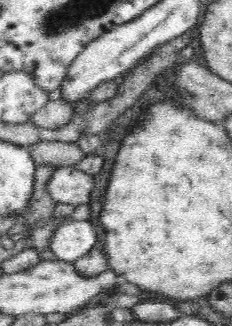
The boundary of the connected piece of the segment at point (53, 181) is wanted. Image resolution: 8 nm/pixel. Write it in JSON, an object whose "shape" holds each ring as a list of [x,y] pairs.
{"shape":[[[60,166],[51,174],[46,187],[47,194],[57,204],[67,203],[76,207],[89,205],[94,190],[93,175],[83,173],[73,166]]]}

